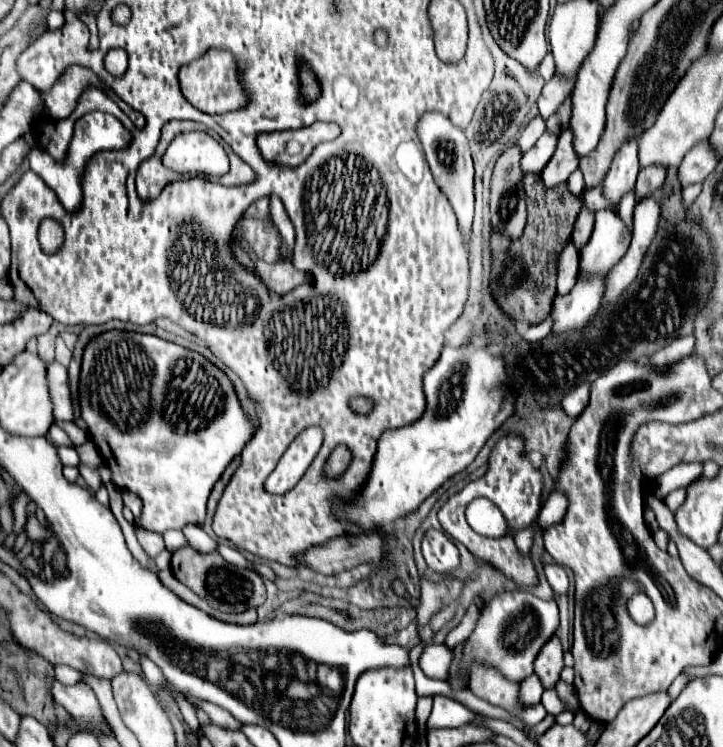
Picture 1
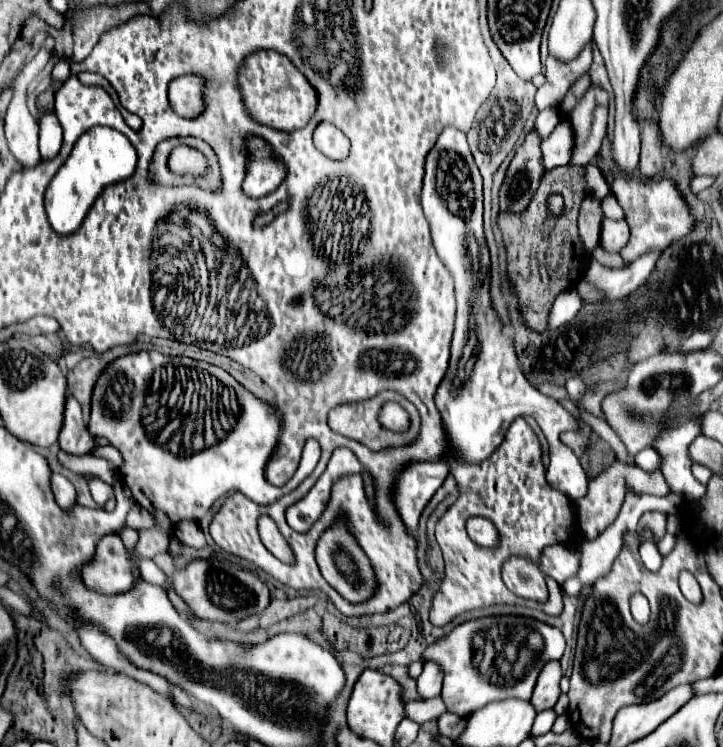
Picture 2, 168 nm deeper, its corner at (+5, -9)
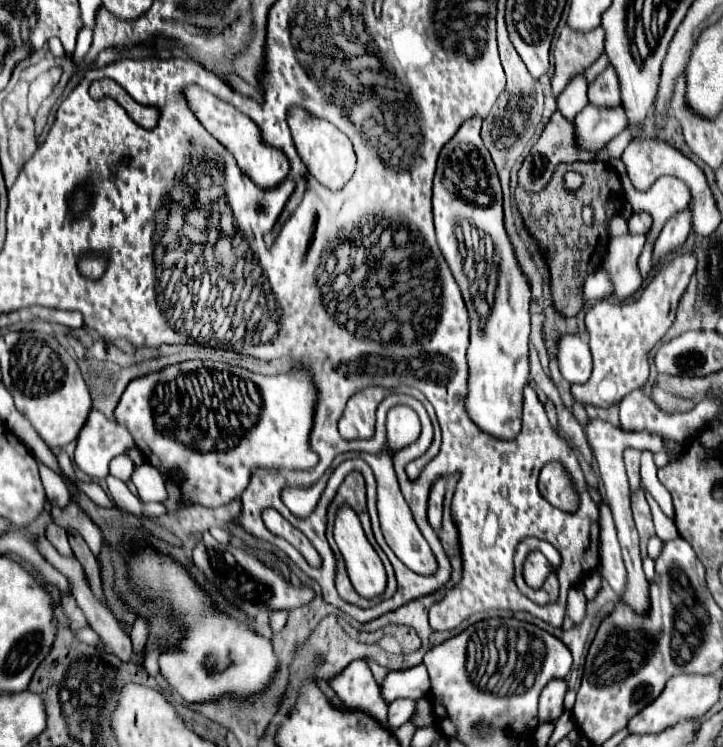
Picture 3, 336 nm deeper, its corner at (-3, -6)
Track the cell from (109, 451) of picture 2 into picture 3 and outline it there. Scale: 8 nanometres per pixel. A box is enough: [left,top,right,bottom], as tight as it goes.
[131,462,168,503]

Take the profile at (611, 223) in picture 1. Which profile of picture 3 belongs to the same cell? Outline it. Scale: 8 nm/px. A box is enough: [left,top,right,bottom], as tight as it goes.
[628,213,652,235]

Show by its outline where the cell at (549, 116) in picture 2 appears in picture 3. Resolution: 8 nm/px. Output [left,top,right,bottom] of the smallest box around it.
[556,75,588,121]

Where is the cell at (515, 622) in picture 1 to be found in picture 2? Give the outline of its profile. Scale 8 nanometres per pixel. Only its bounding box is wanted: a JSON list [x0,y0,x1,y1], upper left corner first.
[422,616,566,718]

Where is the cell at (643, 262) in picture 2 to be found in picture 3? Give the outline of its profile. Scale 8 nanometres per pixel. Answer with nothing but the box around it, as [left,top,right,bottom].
[652,211,692,265]

